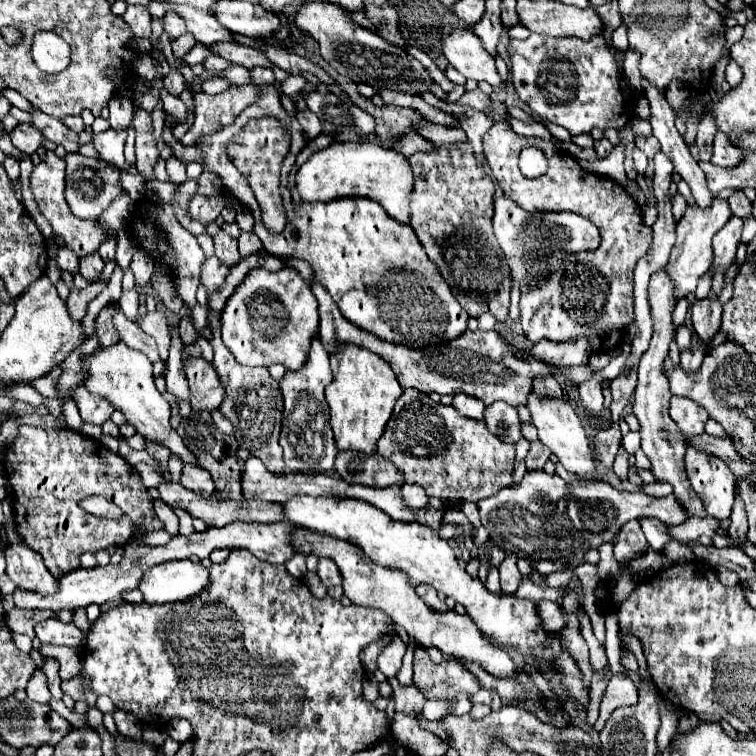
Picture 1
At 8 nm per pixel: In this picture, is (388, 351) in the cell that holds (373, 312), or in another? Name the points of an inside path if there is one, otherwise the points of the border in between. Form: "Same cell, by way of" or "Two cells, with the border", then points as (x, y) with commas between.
Two cells, with the border (347, 318), (355, 326), (359, 326), (359, 328), (363, 328), (367, 332), (372, 332), (375, 336), (387, 342), (416, 347)

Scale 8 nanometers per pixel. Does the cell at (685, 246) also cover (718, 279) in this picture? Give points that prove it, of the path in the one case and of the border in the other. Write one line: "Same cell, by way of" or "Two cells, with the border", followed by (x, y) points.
Two cells, with the border (710, 268), (713, 238), (727, 224), (732, 215)

